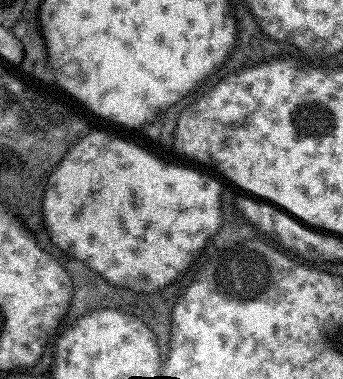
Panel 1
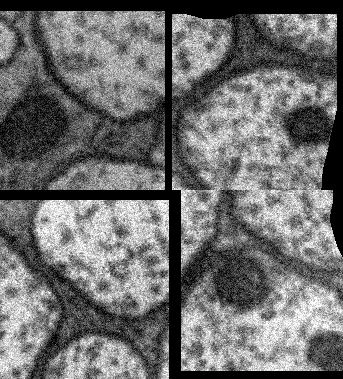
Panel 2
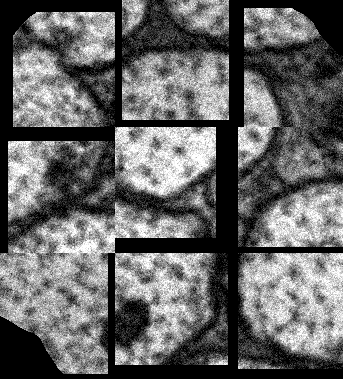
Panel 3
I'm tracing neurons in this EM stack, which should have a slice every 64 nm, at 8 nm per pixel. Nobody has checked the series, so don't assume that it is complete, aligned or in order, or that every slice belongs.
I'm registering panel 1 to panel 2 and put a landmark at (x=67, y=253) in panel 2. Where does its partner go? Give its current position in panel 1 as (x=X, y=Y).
(x=76, y=232)

